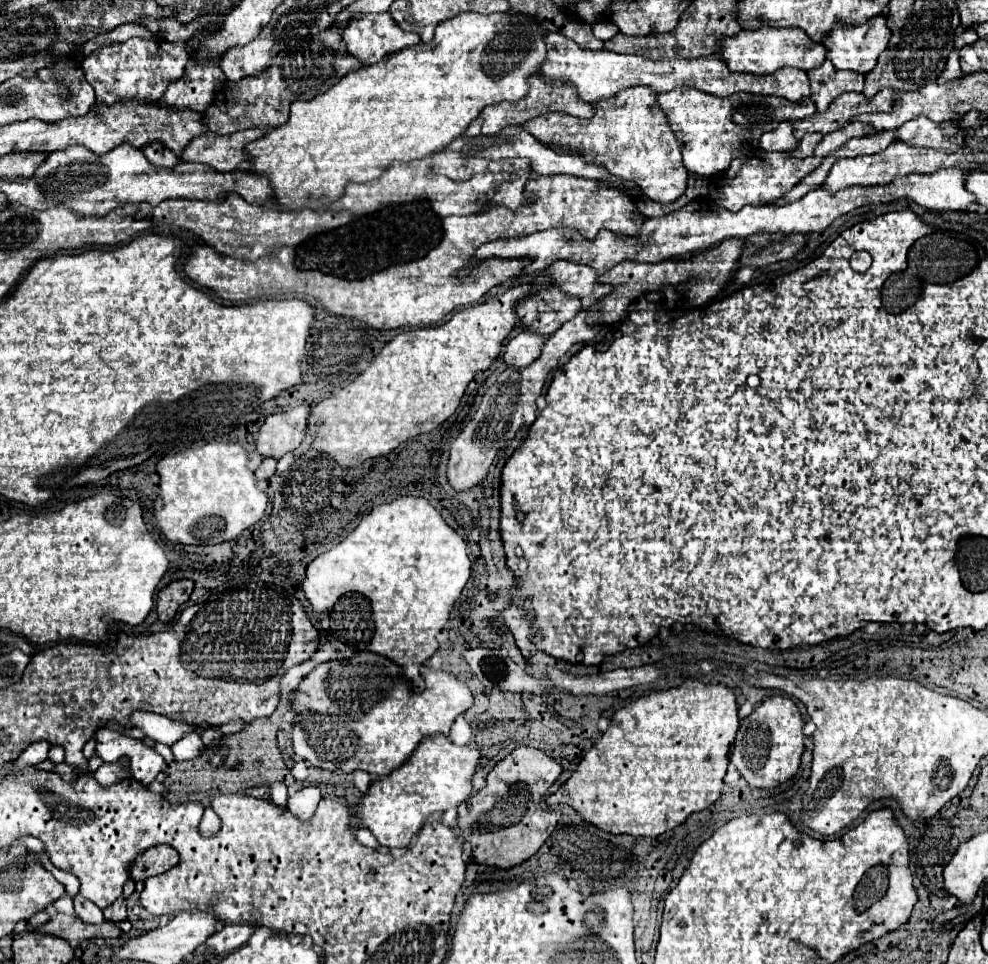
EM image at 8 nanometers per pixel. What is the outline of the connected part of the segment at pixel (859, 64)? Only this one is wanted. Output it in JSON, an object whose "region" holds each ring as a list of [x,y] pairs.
{"region":[[[874,16],[874,18],[870,18],[868,22],[864,22],[860,26],[836,24],[834,30],[830,32],[830,36],[824,38],[824,46],[828,48],[828,60],[832,60],[832,64],[836,68],[868,74],[876,66],[880,52],[886,50],[888,40],[890,40],[890,28],[886,26],[886,18],[884,16]]]}

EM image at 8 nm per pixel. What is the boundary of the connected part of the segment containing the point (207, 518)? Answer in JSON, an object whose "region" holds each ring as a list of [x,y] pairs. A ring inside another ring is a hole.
{"region":[[[214,441],[194,450],[164,456],[158,466],[160,494],[154,500],[156,526],[170,542],[222,544],[254,526],[268,506],[266,494],[256,486],[248,468],[246,450],[233,442]]]}

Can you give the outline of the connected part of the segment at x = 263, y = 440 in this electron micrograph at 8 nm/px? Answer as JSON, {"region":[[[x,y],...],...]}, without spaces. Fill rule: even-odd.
{"region":[[[298,406],[288,412],[272,414],[260,426],[256,440],[256,452],[262,458],[282,458],[284,454],[296,450],[304,440],[308,408]]]}

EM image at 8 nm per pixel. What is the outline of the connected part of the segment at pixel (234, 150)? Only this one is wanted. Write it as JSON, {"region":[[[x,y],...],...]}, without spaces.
{"region":[[[250,128],[250,130],[234,132],[228,136],[220,136],[214,132],[202,132],[186,144],[180,158],[184,162],[208,164],[218,172],[234,172],[242,168],[242,164],[246,162],[244,146],[252,140],[262,138],[264,132],[266,132],[264,128]]]}

